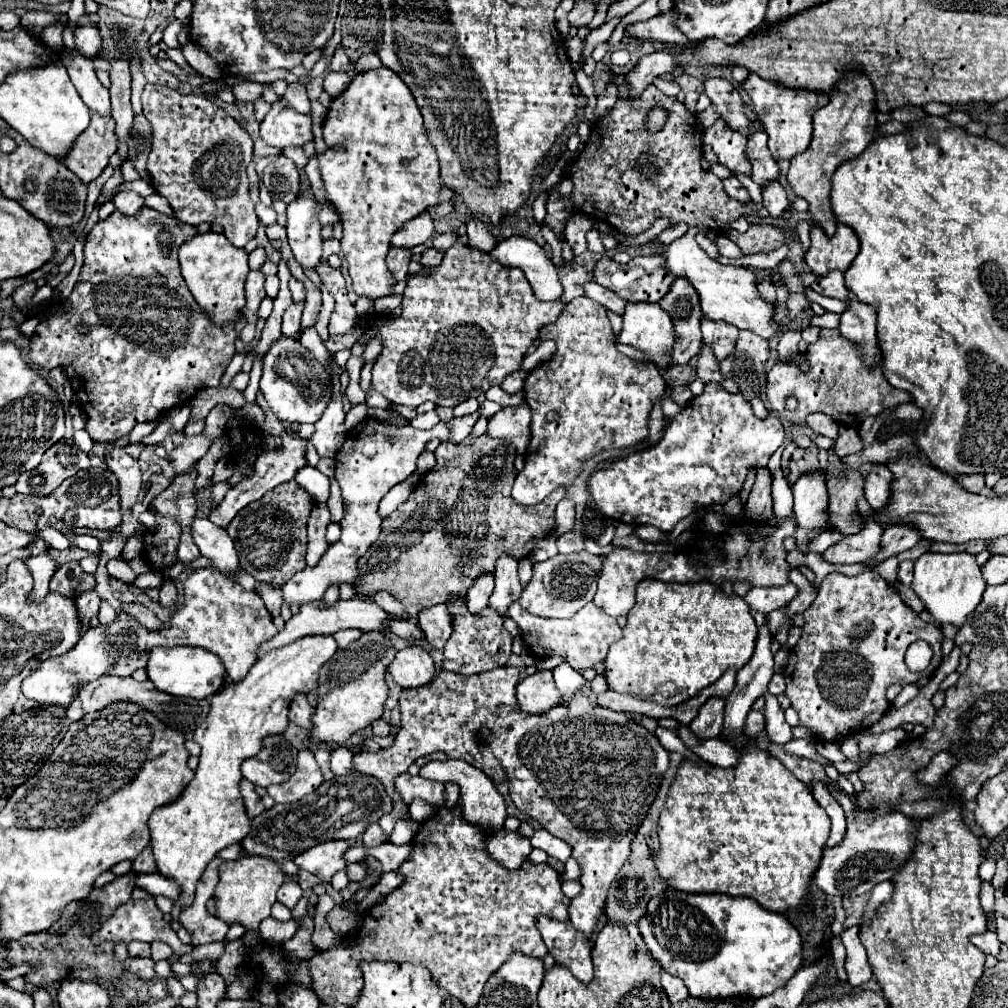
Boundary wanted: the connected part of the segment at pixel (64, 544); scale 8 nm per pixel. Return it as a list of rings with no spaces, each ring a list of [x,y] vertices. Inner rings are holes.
[[[45,529],[45,535],[39,535],[43,541],[47,541],[53,549],[57,549],[57,551],[63,551],[63,549],[67,549],[67,547],[71,547],[71,541],[65,537],[65,535],[61,535],[59,531],[55,531],[55,529]]]

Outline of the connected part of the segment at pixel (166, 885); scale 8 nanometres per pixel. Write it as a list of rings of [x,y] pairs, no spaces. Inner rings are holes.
[[[135,873],[135,885],[153,897],[165,895],[169,899],[175,899],[179,895],[179,887],[159,873]]]

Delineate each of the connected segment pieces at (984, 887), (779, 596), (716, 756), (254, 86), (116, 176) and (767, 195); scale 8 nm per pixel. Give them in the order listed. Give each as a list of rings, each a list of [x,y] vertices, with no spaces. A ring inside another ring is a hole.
[[[983,881],[981,883],[981,905],[987,913],[993,911],[993,893],[995,893],[995,889],[993,889],[991,881]]]
[[[789,583],[783,587],[751,587],[743,599],[749,603],[753,611],[767,615],[773,609],[787,605],[795,595],[797,595],[797,587]]]
[[[679,725],[677,729],[677,735],[683,739],[683,743],[693,751],[697,753],[703,761],[711,763],[711,765],[717,765],[721,769],[729,769],[729,767],[737,767],[739,763],[739,751],[729,745],[727,741],[719,741],[719,739],[709,739],[705,743],[697,743],[689,731],[687,731],[687,725]]]
[[[243,81],[243,83],[237,83],[235,87],[231,87],[237,101],[251,101],[251,103],[261,97],[263,89],[265,89],[265,85],[257,83],[257,81]]]
[[[121,165],[119,167],[115,167],[115,171],[113,171],[113,175],[111,175],[111,179],[103,185],[103,189],[101,189],[101,195],[107,195],[109,191],[113,191],[113,189],[117,189],[117,187],[121,187],[125,181],[123,181],[123,175],[121,175]]]
[[[771,181],[771,183],[761,185],[761,191],[763,191],[763,205],[767,207],[769,215],[779,217],[787,211],[789,199],[787,199],[787,193],[779,181]]]

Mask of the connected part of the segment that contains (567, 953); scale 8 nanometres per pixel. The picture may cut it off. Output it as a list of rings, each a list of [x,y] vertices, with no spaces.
[[[539,917],[537,929],[557,965],[567,967],[581,983],[589,983],[593,979],[591,943],[571,925],[571,921],[563,923],[549,917]]]

